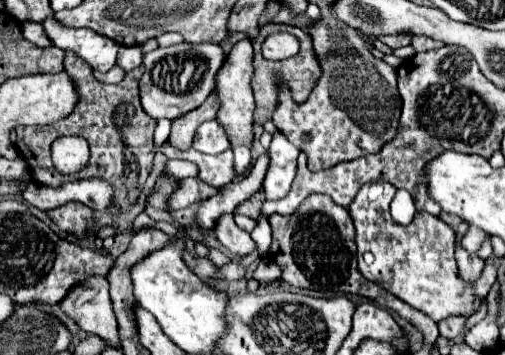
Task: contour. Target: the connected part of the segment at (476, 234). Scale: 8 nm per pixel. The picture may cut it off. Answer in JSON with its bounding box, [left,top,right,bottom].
[462,226,488,254]

